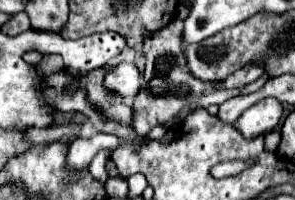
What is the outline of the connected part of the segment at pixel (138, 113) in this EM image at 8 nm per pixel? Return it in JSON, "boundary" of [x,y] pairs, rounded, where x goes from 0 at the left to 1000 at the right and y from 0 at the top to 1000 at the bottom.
{"boundary":[[[586,100],[566,140],[532,160],[512,200],[492,210],[492,290],[498,290],[498,340],[485,380],[485,430],[451,510],[451,650],[471,680],[492,680],[519,630],[546,630],[600,580],[600,560],[627,530],[661,510],[681,470],[715,460],[715,450],[749,450],[749,440],[824,440],[851,410],[864,410],[892,350],[871,320],[831,330],[783,370],[763,410],[681,410],[641,370],[641,340],[627,330],[627,220],[614,210],[614,150],[620,150],[620,100]]]}

